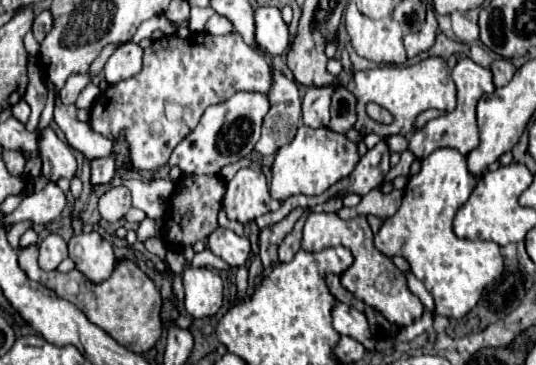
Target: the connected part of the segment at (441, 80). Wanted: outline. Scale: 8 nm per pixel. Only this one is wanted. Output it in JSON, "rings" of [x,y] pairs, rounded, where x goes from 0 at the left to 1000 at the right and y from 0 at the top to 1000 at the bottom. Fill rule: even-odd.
{"rings":[[[802,156],[791,162],[776,178],[765,184],[709,184],[709,189],[687,189],[687,195],[660,195],[649,249],[664,266],[664,310],[668,332],[660,353],[683,364],[701,364],[709,375],[724,370],[757,370],[769,359],[772,326],[795,304],[795,299],[821,299],[821,304],[847,304],[851,293],[851,244],[847,222],[832,189],[832,167],[821,156]],[[687,282],[705,282],[709,293],[724,299],[735,321],[728,342],[701,337],[698,326],[687,321],[683,288]]]}

